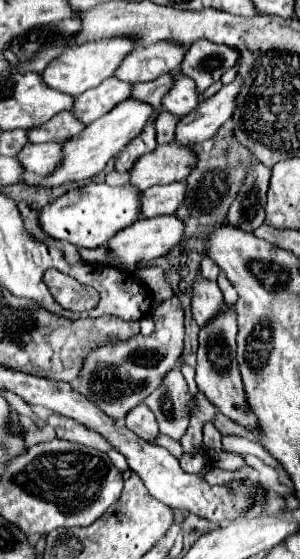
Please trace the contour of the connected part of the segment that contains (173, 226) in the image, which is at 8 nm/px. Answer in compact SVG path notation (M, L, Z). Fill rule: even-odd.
M155 216L153 220L135 220L135 224L123 228L121 232L117 232L113 236L113 240L109 240L107 250L111 254L111 260L107 262L109 266L121 268L125 272L133 272L141 262L149 262L151 258L163 256L167 254L171 248L175 248L183 236L185 224L181 220L177 220L175 216Z

